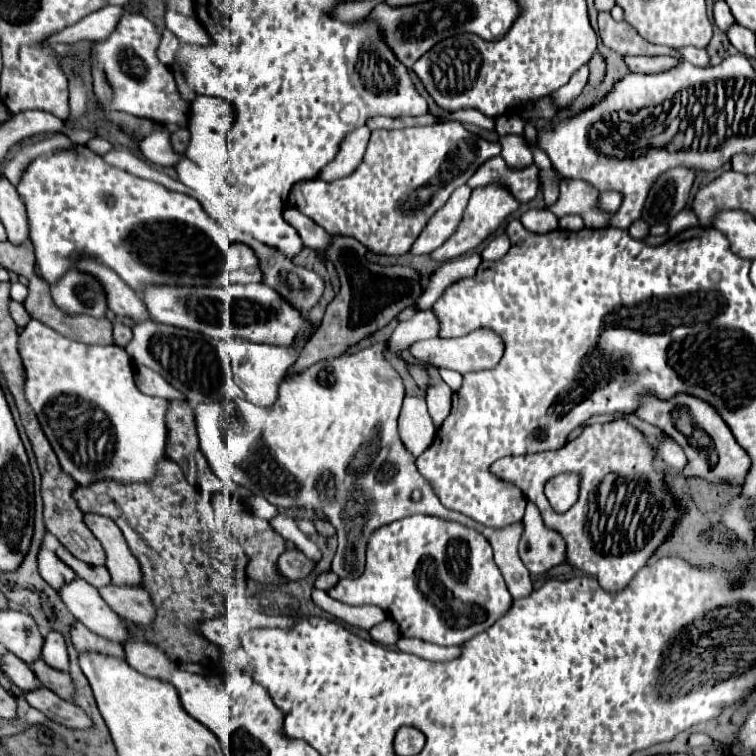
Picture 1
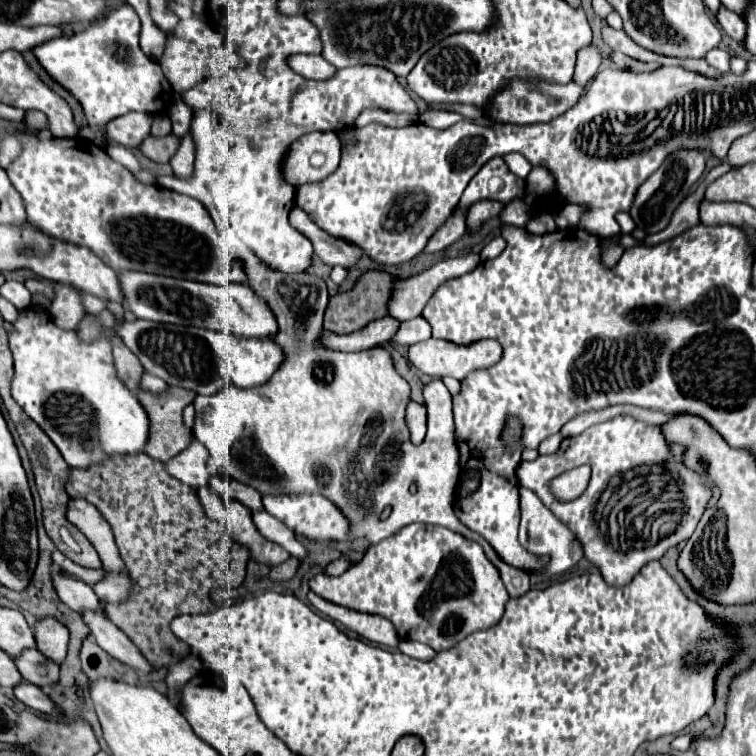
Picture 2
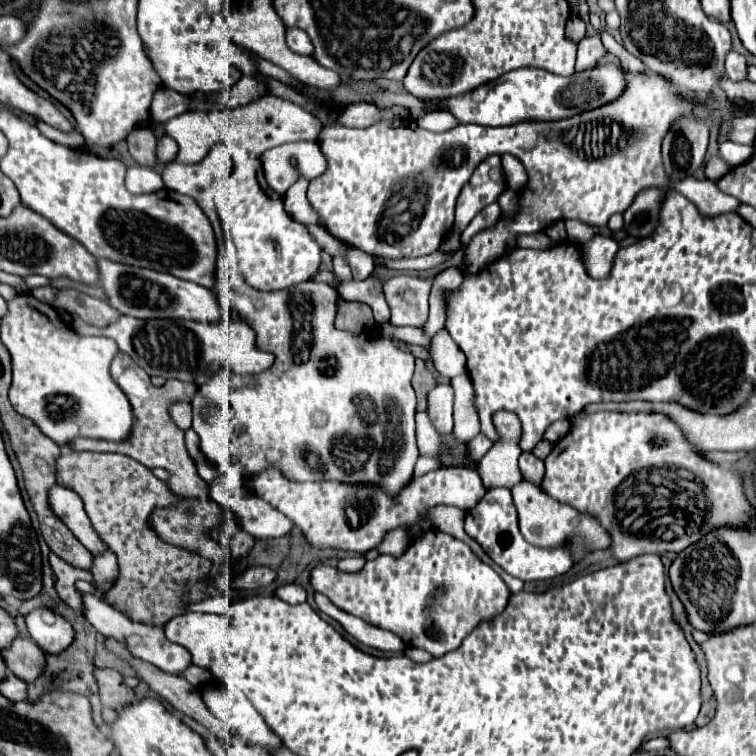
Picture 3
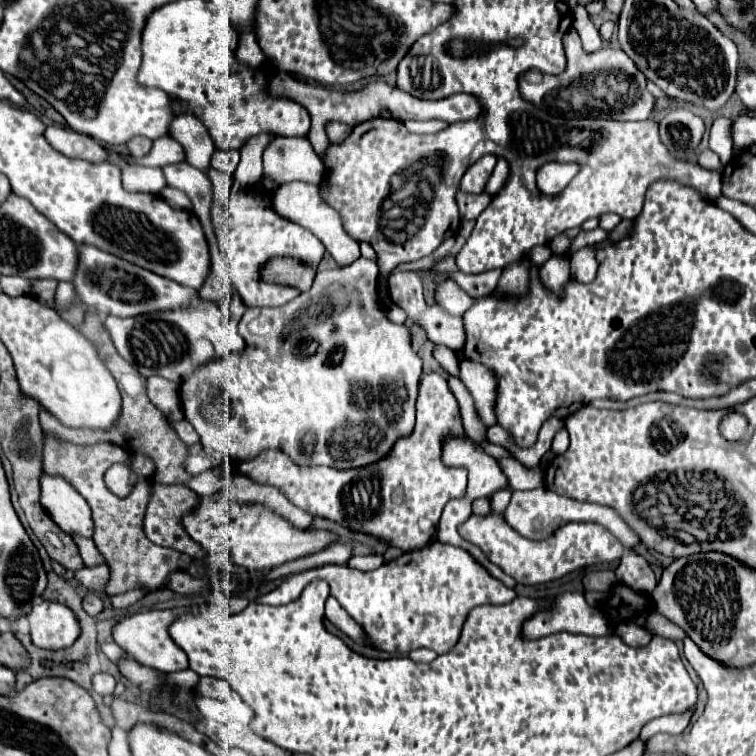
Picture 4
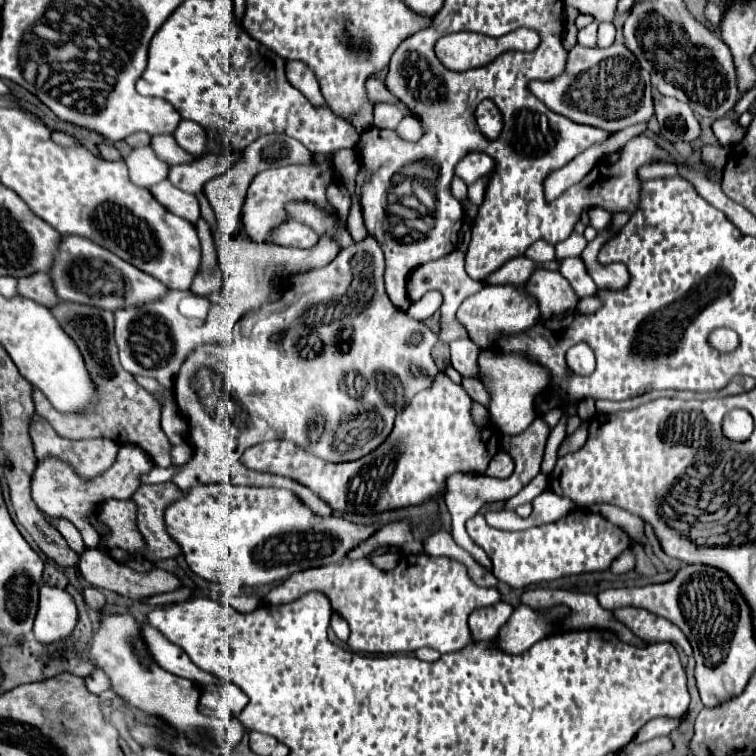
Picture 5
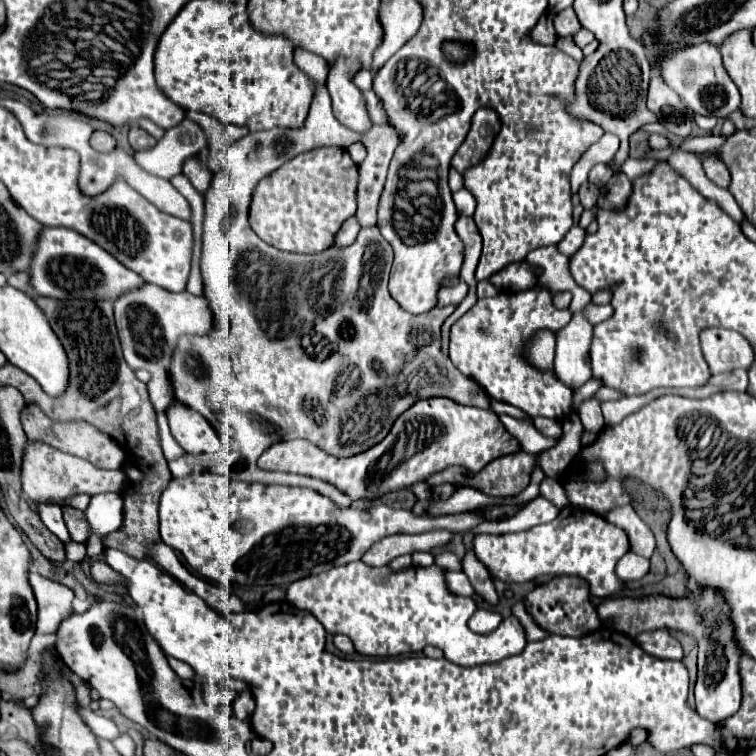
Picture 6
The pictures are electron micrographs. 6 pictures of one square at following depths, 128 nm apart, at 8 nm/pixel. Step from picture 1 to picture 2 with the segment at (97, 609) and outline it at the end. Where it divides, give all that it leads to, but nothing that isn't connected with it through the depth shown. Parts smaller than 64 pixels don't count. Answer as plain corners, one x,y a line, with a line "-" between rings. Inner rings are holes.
86,610
82,618
90,626
92,638
96,640
96,644
100,644
100,648
104,648
104,652
108,652
112,658
128,664
136,672
142,672
142,674
154,672
154,668
142,656
142,652
132,644
132,640
116,624
112,624
112,620
104,612
98,614
98,612

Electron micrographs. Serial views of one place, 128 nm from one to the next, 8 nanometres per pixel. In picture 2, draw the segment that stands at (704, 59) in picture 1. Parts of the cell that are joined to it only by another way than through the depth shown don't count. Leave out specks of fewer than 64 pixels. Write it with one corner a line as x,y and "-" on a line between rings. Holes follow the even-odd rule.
714,48
708,52
706,56
706,62
714,68
718,68
720,72
730,72
730,60
732,60
732,54
726,52
726,50
720,50
720,48

